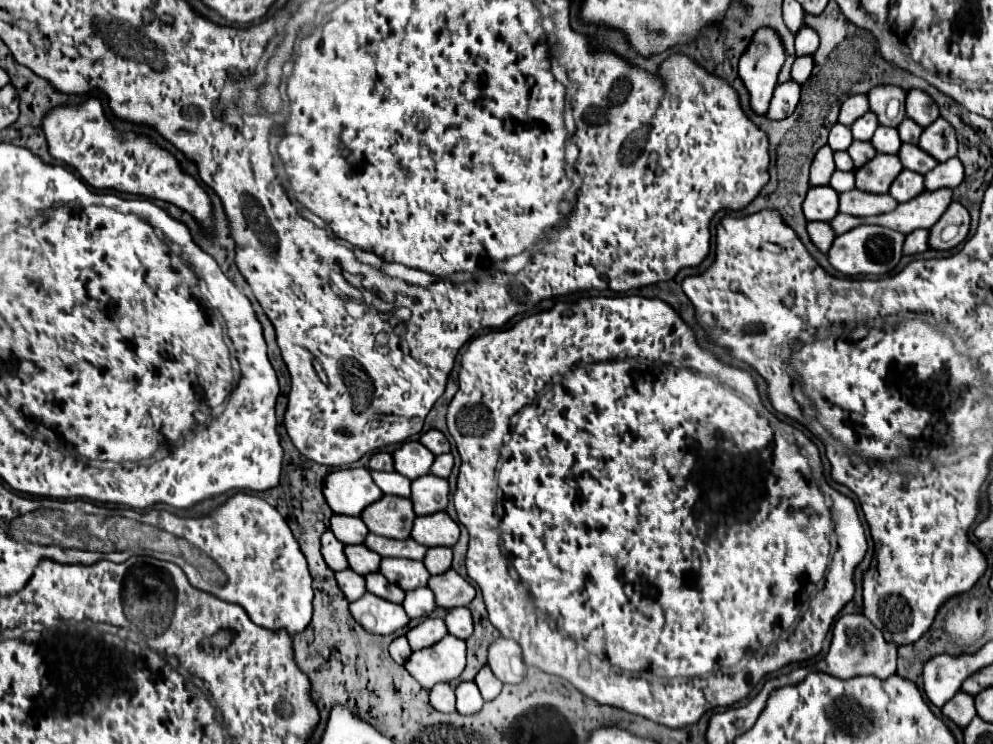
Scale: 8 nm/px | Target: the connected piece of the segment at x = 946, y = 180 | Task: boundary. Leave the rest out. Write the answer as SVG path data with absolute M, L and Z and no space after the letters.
M957 158L949 162L937 164L929 174L925 174L925 190L939 190L939 188L957 188L963 180L963 166Z

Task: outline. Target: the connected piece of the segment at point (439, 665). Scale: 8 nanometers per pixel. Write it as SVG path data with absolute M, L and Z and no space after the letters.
M447 634L435 646L417 650L405 662L405 670L425 688L459 678L465 668L465 640Z

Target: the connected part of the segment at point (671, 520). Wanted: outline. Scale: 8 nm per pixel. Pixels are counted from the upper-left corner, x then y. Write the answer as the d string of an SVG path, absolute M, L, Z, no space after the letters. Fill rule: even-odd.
M583 296L583 298L579 298L579 300L577 300L577 302L557 302L557 304L555 304L555 306L553 306L553 308L551 308L551 310L545 310L545 312L537 312L537 314L531 314L531 316L525 316L525 318L523 318L523 320L519 320L519 322L515 322L515 324L513 324L513 326L509 326L509 328L505 328L505 330L491 330L491 332L487 332L487 334L485 334L485 336L477 336L477 338L473 338L473 340L471 340L471 342L469 342L469 346L467 346L467 352L465 352L465 354L463 354L463 358L461 358L461 368L459 368L459 390L457 390L457 394L455 394L455 396L453 396L453 400L451 400L451 402L449 402L449 406L447 406L447 430L449 430L449 434L451 434L451 436L453 436L453 440L455 440L455 444L457 444L457 452L459 452L459 456L461 456L461 468L459 468L459 476L457 476L457 490L455 490L455 494L453 494L453 502L455 502L455 510L457 510L457 516L459 516L459 522L461 522L461 524L463 524L463 526L465 526L465 528L467 528L467 530L469 530L469 550L467 550L467 558L465 558L465 568L467 568L467 574L469 574L469 578L471 578L471 580L473 580L473 582L477 582L477 586L479 586L479 588L481 588L481 592L483 592L483 602L485 602L485 608L487 608L487 614L489 614L489 622L491 622L491 624L493 624L493 626L495 626L495 628L497 628L497 630L499 630L499 632L501 632L501 636L503 636L503 638L513 638L513 640L515 640L515 642L517 642L517 644L519 644L519 646L521 646L521 650L523 650L523 662L525 662L525 664L527 664L527 666L535 666L535 668L539 668L539 670L543 670L543 672L547 672L547 674L555 674L555 676L559 676L559 678L565 678L565 680L567 680L567 682L571 682L571 684L573 684L573 686L575 686L575 688L577 688L577 690L579 690L579 692L581 692L581 694L585 694L585 696L587 696L587 698L593 698L593 700L597 700L597 702L601 702L601 704L609 704L609 706L615 706L615 708L621 708L621 710L625 710L625 712L631 712L631 714L637 714L637 716L643 716L643 718L649 718L649 720L653 720L653 722L657 722L657 724L663 724L663 726L667 726L667 728L683 728L683 726L689 726L689 724L697 724L697 722L699 722L699 718L701 718L701 716L703 716L703 714L705 714L705 712L707 712L707 710L711 710L711 708L717 708L717 706L731 706L731 704L735 704L735 702L739 702L739 700L741 700L741 698L745 698L745 696L747 696L747 694L749 694L749 690L751 690L751 688L753 688L753 686L755 686L755 684L757 684L757 682L759 682L759 680L761 680L761 678L763 678L763 676L765 676L765 674L769 674L769 672L775 672L775 670L779 670L779 668L783 668L783 666L787 666L787 664L791 664L791 662L803 662L803 660L809 660L809 658L813 658L813 656L817 656L817 654L819 654L819 652L821 652L821 648L823 648L823 640L825 640L825 636L827 636L827 632L829 632L829 628L831 628L831 622L833 622L833 618L835 618L835 616L837 616L837 612L839 612L839 610L841 610L841 608L843 608L843 606L845 606L845 604L847 604L847 602L849 602L849 600L851 600L851 598L853 598L853 594L855 594L855 580L853 580L853 576L855 576L855 568L857 568L857 564L859 564L859 562L861 562L861 560L863 560L863 556L865 556L865 552L867 552L867 540L866 540L866 536L865 536L865 531L864 531L864 528L863 528L863 526L862 526L862 524L861 524L861 522L860 522L860 520L859 520L859 516L858 516L858 511L857 511L857 507L856 507L856 504L855 504L855 502L854 502L854 501L853 501L853 500L852 500L852 499L851 499L851 498L849 498L849 497L847 497L847 496L845 496L845 495L844 495L844 496L843 496L843 494L839 494L839 492L838 492L838 491L837 491L837 490L829 490L829 488L827 488L827 482L825 482L825 478L823 478L823 470L821 470L821 468L819 468L819 466L820 466L820 464L821 464L821 460L820 460L820 456L819 456L819 451L818 451L818 448L817 448L817 447L816 447L816 445L815 445L815 444L814 444L814 443L813 443L813 442L812 442L812 441L810 441L810 440L809 440L809 439L808 439L808 438L807 438L807 437L806 437L806 436L805 436L805 435L804 435L804 434L803 434L803 433L802 433L802 432L801 432L801 431L799 431L799 430L798 430L798 429L796 429L796 428L794 428L794 427L792 427L792 426L790 426L790 425L789 425L789 424L786 424L786 423L785 423L785 422L784 422L784 424L783 424L783 426L784 426L784 428L785 428L785 430L786 430L786 432L787 432L787 431L788 431L788 434L792 434L792 435L793 435L793 437L794 437L794 438L795 438L795 440L796 440L796 444L797 444L797 446L798 446L798 447L799 447L799 448L800 448L800 449L801 449L801 450L803 450L803 451L804 451L804 452L805 452L805 453L806 453L806 456L803 456L803 454L801 454L801 450L799 450L799 448L797 448L797 446L793 446L793 444L791 444L791 442L789 442L789 440L787 440L787 438L785 438L785 436L783 436L783 434L781 434L781 430L779 430L779 428L777 428L777 426L775 426L775 424L773 424L773 422L771 422L771 420L769 420L769 418L767 418L767 416L765 416L765 414L769 414L769 412L765 412L765 410L763 410L763 408L765 408L765 406L763 406L763 402L761 402L761 398L759 398L759 392L757 392L757 382L755 382L755 378L753 378L753 376L751 376L751 374L749 374L749 372L747 372L747 370L743 370L743 368L737 368L737 366L729 366L729 364L725 364L725 362L721 362L721 360L719 360L719 358L717 358L717 356L715 356L715 354L711 354L711 352L709 352L709 350L703 350L703 348L701 348L701 346L699 346L699 344L697 344L697 338L695 338L695 332L693 332L693 330L691 330L691 326L689 326L689 324L687 324L687 322L685 322L685 320L683 320L683 318L681 318L681 316L679 316L679 312L677 312L677 310L673 310L673 306L669 306L669 304L667 304L667 302L663 302L663 300L659 300L659 298L653 298L653 300L651 300L651 298L643 298L643 296ZM601 354L609 354L609 356L613 356L613 354L615 354L615 358L609 358L609 360L601 360ZM659 364L661 364L661 366L663 366L663 374L657 374L657 372L655 372L655 370L653 370L653 368L655 368L655 366L659 366ZM555 376L561 376L561 384L559 384L559 382L557 382L557 384L555 384L555 382L553 382L553 378L555 378ZM513 414L519 414L519 418L517 418L517 422L515 422L515 426L513 426L513 428L511 428L511 430L509 430L509 418L511 418L511 416L513 416ZM505 434L509 434L509 436L511 436L511 438L509 438L509 440L507 440L507 442L503 442L503 438L505 438ZM833 531L834 531L834 533L835 533L835 534L836 534L836 535L837 535L837 540L838 540L838 546L837 546L837 550L835 550L835 554L833 554L833 562L831 562L831 566L829 566L829 563L830 563L830 558L831 558L831 533L832 533L832 532L833 532ZM828 568L829 568L829 574L827 574L827 580L825 580L825 588L823 588L823 590L821 590L821 592L819 592L819 594L817 594L817 598L815 598L815 600L813 600L813 602L811 602L811 608L809 608L809 610L807 610L807 612L805 612L805 614L803 614L803 616L801 616L801 620L799 620L799 624L797 624L797 626L795 626L795 628L791 628L791 626L793 626L793 622L795 622L795 620L797 620L797 616L799 616L799 612L801 612L801 608L803 608L803 606L805 606L805 604L807 604L807 602L809 602L809 598L811 598L811 594L813 594L813 590L815 590L815 588L817 588L817 584L819 584L819 580L823 580L823 578L825 578L825 576L826 576L826 573L827 573L827 571L828 571ZM585 654L587 654L587 656L595 656L595 658L599 658L599 660L603 660L603 662L605 662L605 666L607 666L607 668L605 668L605 670L603 670L603 672L593 672L593 670L591 670L591 666L589 666L589 662L585 662Z

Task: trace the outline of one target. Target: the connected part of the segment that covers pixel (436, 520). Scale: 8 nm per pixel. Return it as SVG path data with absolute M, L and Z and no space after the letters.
M447 512L415 518L411 538L423 546L453 546L459 540L459 526Z

